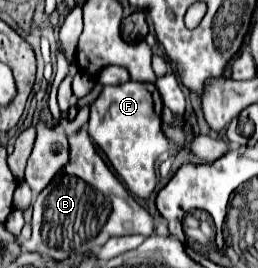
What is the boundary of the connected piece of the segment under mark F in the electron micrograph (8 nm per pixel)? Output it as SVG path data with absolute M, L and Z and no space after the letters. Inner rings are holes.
M127 81L123 85L103 87L101 95L91 105L89 135L105 151L113 169L119 173L123 183L133 195L149 197L157 185L155 159L173 149L161 129L163 101L155 85Z

